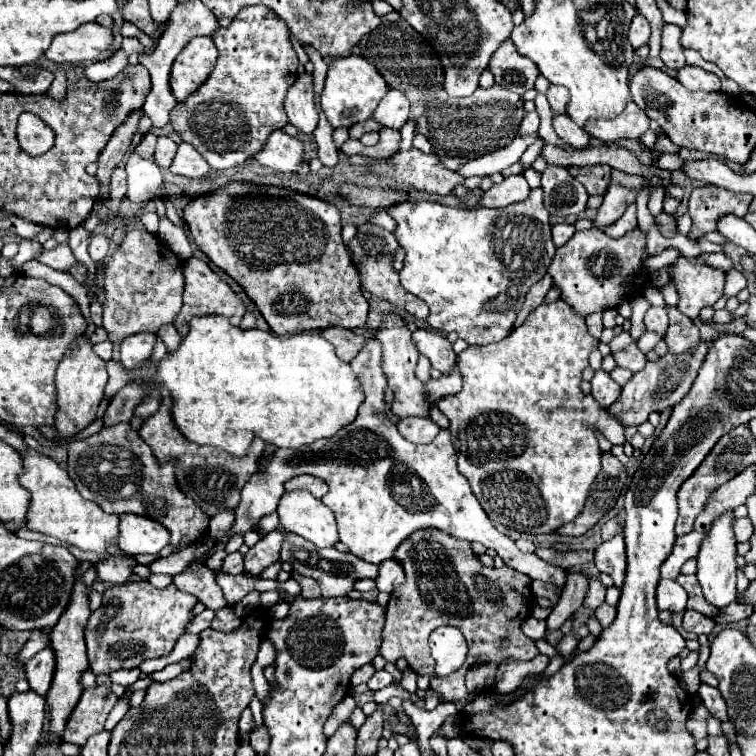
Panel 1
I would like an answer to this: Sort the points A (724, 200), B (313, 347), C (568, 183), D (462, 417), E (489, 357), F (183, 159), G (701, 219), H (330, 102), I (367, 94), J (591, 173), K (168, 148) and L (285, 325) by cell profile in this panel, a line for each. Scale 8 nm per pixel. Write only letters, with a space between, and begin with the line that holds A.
A G
B
C
D E
F
H I
J
K
L

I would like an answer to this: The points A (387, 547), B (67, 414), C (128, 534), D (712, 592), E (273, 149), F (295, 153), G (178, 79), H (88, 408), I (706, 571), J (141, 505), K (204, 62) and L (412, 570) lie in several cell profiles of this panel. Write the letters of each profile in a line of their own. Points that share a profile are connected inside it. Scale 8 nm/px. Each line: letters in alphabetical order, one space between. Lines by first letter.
A
B H
C
D I
E F
G K
J
L

